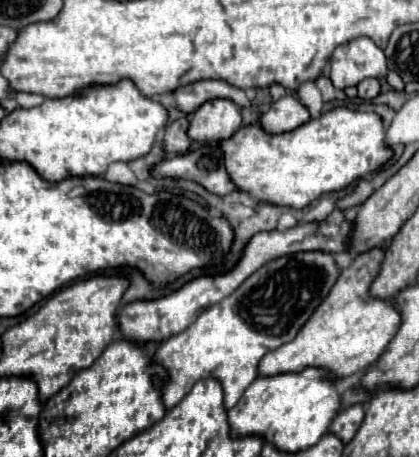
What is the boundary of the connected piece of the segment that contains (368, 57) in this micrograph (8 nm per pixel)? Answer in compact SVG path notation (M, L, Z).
M356 38L338 46L332 52L330 66L330 80L340 90L344 90L346 86L356 86L370 76L382 80L388 72L384 52L370 38Z

